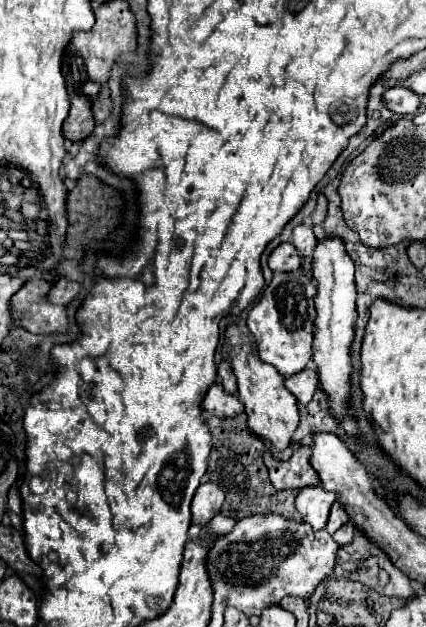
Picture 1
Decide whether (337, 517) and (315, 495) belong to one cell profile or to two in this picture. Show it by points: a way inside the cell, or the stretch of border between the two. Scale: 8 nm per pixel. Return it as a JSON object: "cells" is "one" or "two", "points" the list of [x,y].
{"cells":"two","points":[[325,528],[326,520],[329,518],[331,507],[333,506],[333,503],[337,500]]}

